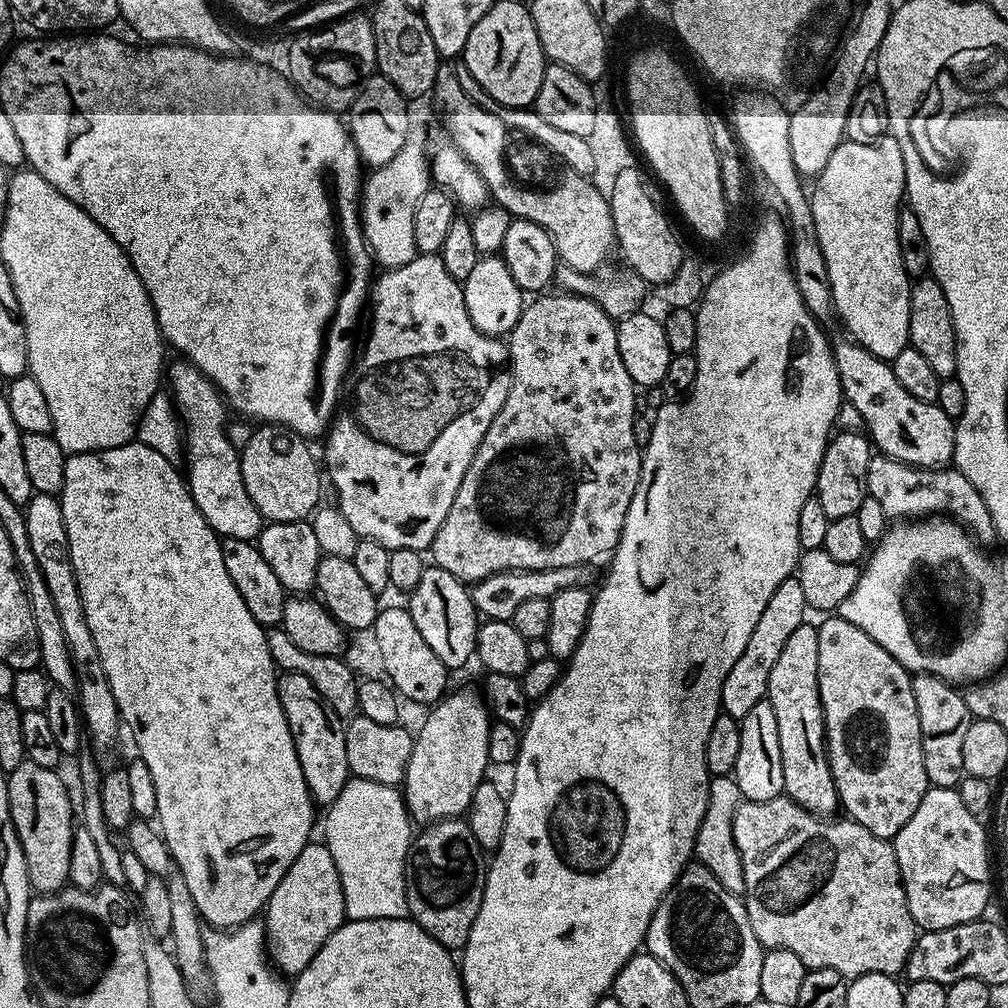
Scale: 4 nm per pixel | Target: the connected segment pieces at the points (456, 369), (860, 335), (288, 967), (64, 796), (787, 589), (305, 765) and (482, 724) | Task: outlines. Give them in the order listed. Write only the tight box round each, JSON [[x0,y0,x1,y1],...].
[[322,254,512,553],[810,134,910,362],[262,843,346,978],[7,758,74,894],[720,578,806,720],[276,672,350,805],[402,691,490,826]]

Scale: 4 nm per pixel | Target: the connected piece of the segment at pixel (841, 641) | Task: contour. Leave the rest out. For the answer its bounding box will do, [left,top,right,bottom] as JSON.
[818,614,930,841]

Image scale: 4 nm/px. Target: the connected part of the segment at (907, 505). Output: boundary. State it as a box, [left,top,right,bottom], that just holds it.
[866,454,997,546]

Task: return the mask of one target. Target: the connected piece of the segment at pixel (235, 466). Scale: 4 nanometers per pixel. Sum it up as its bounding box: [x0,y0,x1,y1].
[166,362,266,541]

